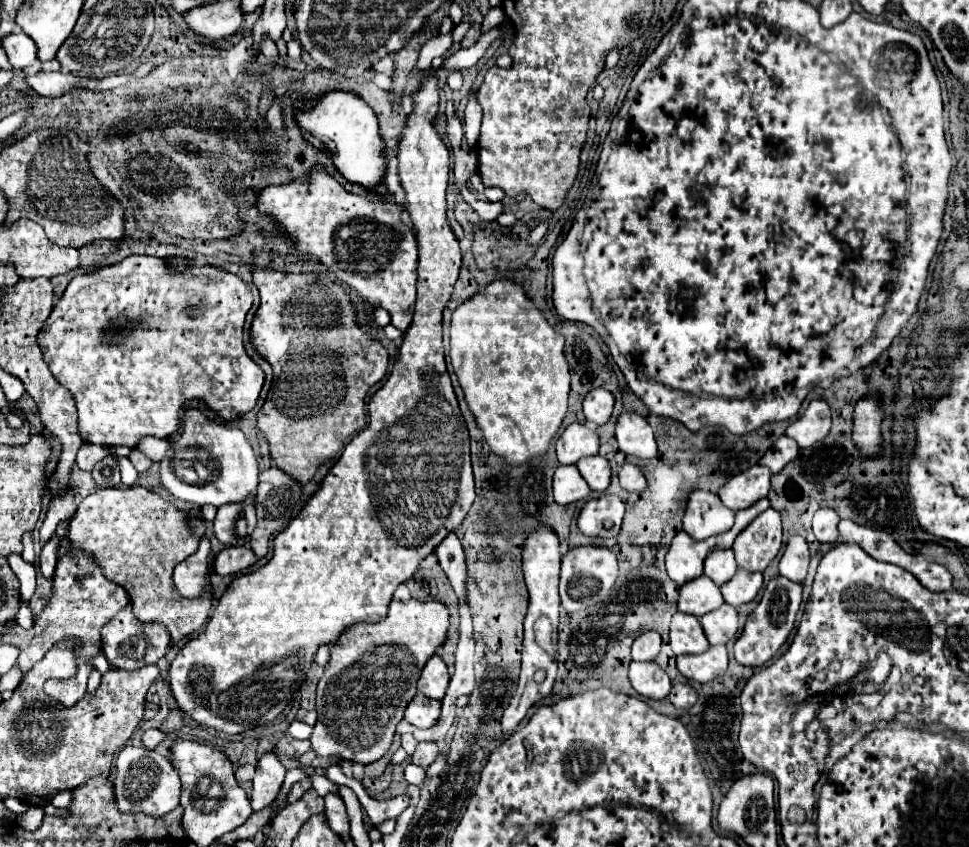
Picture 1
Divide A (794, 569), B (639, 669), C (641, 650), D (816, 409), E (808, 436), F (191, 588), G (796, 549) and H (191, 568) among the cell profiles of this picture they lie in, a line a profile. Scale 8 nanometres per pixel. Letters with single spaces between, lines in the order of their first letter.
A G
B
C
D E
F H

